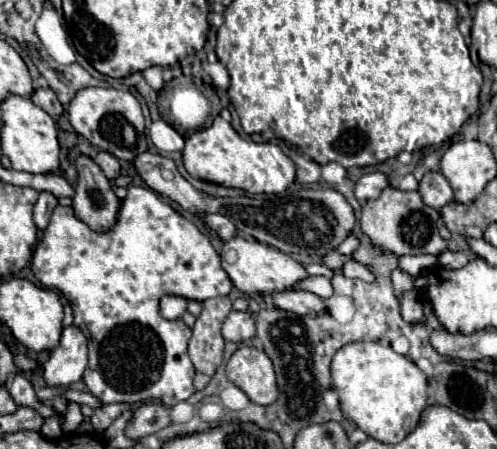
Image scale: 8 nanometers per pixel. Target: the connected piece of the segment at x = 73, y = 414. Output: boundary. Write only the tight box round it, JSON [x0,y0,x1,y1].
[63,403,83,433]

